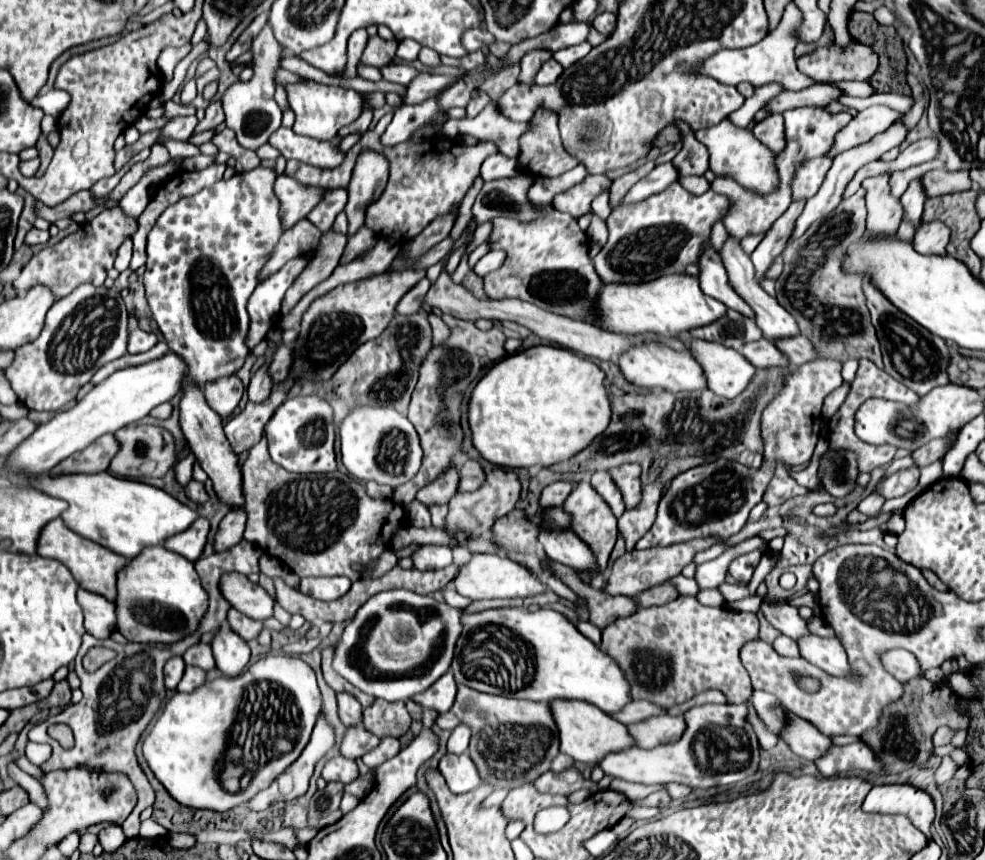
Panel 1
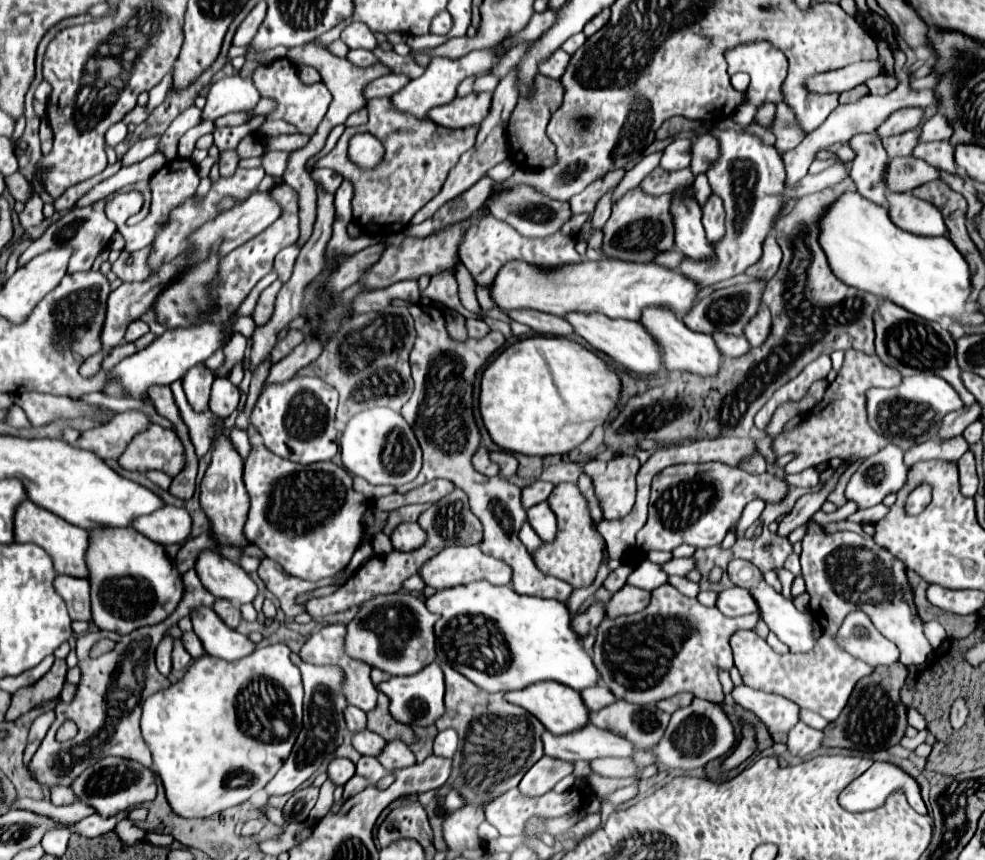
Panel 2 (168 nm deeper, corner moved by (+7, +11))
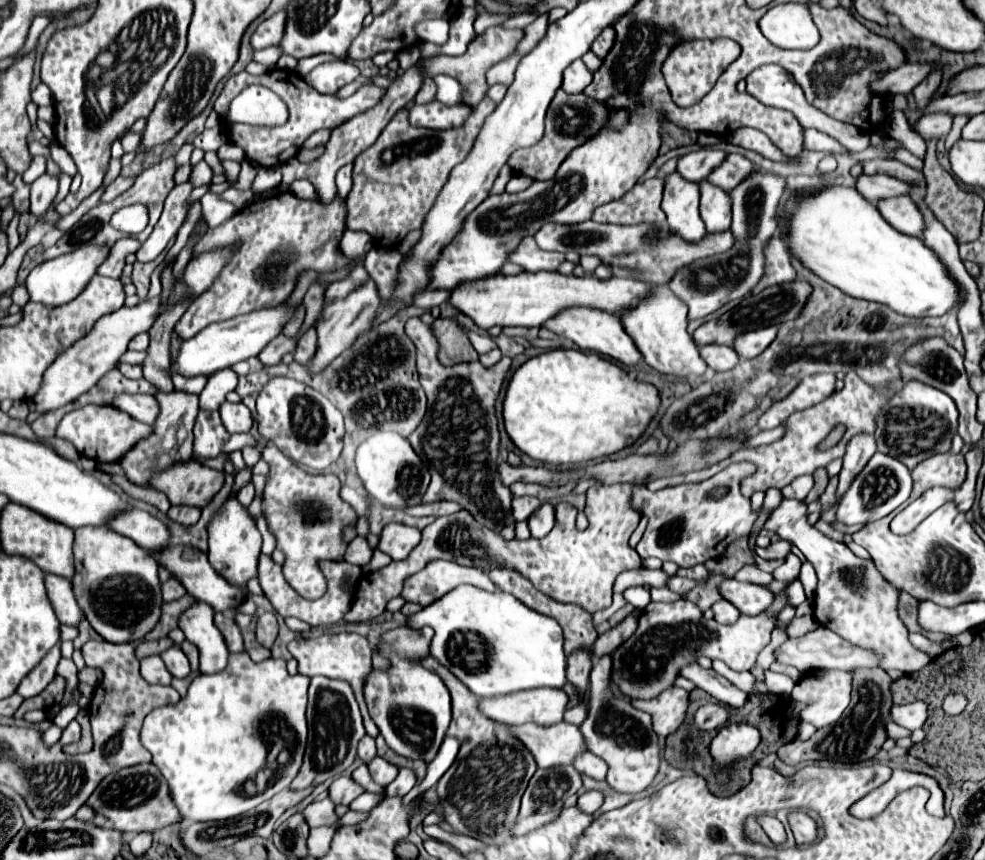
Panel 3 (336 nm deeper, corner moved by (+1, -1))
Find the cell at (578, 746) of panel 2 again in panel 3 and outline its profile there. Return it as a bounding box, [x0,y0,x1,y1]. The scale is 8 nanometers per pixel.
[508,723,584,767]

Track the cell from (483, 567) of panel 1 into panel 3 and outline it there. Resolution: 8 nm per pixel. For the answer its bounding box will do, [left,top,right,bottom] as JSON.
[400,561,498,607]

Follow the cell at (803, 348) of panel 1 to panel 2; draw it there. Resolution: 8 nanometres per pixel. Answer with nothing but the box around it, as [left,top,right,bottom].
[744,307,772,347]

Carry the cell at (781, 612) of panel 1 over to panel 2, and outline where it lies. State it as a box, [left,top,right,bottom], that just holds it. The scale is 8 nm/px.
[716,587,760,617]

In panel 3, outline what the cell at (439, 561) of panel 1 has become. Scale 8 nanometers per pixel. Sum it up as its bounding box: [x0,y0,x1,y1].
[378,523,420,561]

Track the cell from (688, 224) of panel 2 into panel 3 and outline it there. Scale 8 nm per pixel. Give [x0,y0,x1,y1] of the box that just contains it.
[662,171,706,241]

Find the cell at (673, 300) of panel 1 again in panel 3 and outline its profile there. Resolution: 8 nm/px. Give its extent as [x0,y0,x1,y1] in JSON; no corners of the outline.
[448,271,652,331]

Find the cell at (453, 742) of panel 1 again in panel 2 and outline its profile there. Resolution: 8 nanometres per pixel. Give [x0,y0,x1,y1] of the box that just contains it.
[434,729,458,757]

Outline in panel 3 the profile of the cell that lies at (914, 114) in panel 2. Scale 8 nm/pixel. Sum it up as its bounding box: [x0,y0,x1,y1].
[914,111,954,141]

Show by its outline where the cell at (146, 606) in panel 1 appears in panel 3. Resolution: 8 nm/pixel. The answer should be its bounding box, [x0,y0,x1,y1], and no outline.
[72,527,162,643]

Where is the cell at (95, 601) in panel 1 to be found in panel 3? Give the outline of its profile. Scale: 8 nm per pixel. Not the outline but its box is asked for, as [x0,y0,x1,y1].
[44,573,84,625]

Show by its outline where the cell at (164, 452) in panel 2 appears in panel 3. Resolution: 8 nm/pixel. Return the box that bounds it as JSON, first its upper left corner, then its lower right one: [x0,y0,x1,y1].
[152,461,224,509]

